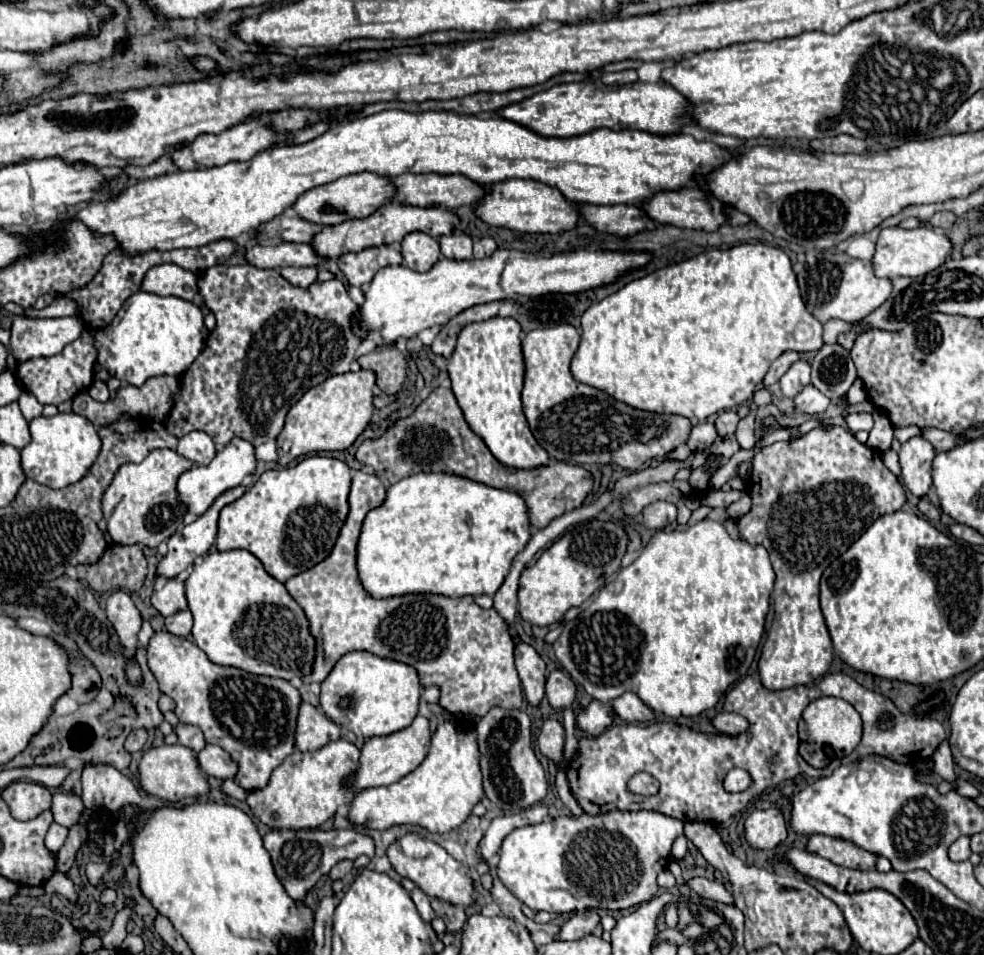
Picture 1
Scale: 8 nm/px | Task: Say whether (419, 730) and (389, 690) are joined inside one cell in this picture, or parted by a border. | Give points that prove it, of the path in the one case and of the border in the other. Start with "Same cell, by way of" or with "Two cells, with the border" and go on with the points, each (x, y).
Two cells, with the border (363, 740), (374, 737), (387, 737), (389, 734), (404, 730), (419, 715)

